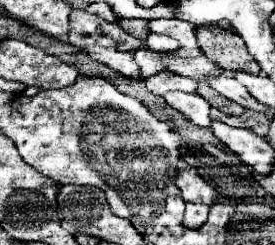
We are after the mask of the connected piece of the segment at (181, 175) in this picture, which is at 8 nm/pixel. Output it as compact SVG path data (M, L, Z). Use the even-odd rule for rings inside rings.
M181 169L175 175L175 185L181 191L181 197L189 203L205 203L205 205L213 205L215 201L215 189L205 183L195 171L191 169Z

